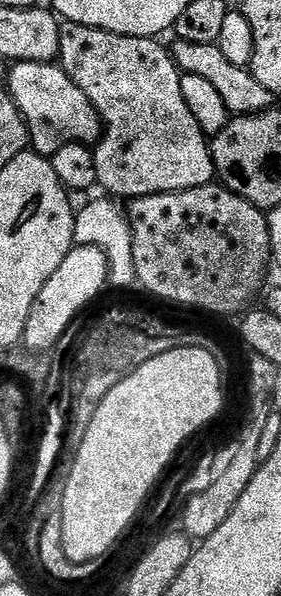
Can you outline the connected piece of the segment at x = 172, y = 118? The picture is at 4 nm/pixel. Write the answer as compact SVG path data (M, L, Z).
M67 21L60 24L60 53L58 56L59 66L64 68L65 73L90 97L90 101L96 106L96 112L100 115L102 124L102 134L99 143L95 144L94 154L96 156L96 168L98 169L97 184L105 187L109 196L117 200L131 201L138 197L147 195L161 195L162 193L174 193L175 191L185 191L186 189L198 189L216 179L216 166L212 160L212 148L210 146L209 136L205 135L202 125L198 125L194 113L190 113L190 105L186 105L186 97L182 97L182 74L179 67L172 60L172 52L167 46L160 44L159 38L143 39L142 37L130 37L129 35L119 35L110 33L102 29L94 29L86 25L69 23Z

